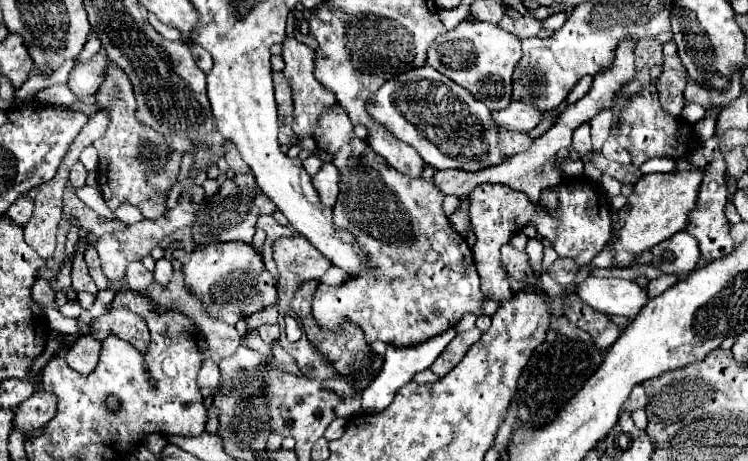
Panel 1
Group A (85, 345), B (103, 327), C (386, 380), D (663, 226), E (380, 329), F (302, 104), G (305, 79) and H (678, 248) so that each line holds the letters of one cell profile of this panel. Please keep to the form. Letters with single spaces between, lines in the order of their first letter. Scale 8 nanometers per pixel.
A
B
C
D
E
F G
H

